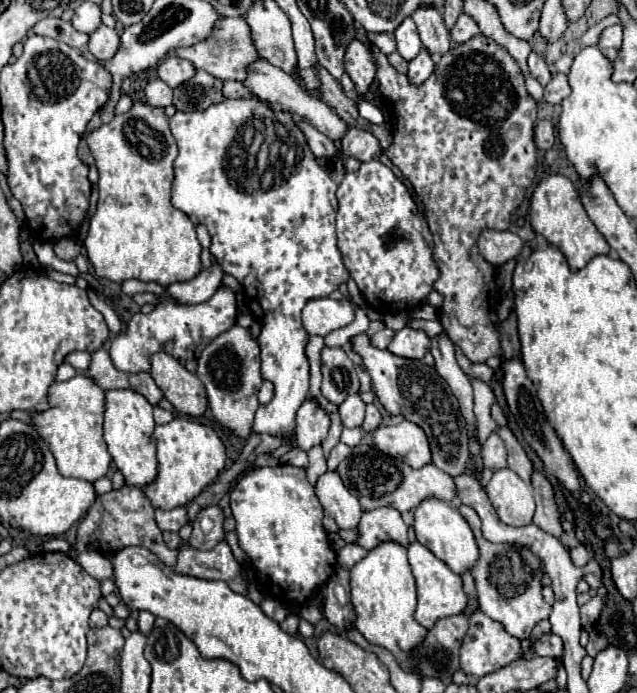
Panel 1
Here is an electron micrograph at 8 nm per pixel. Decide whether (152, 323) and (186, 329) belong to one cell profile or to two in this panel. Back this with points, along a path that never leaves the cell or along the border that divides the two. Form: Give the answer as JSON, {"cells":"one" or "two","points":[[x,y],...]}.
{"cells":"one","points":[[168,327]]}

